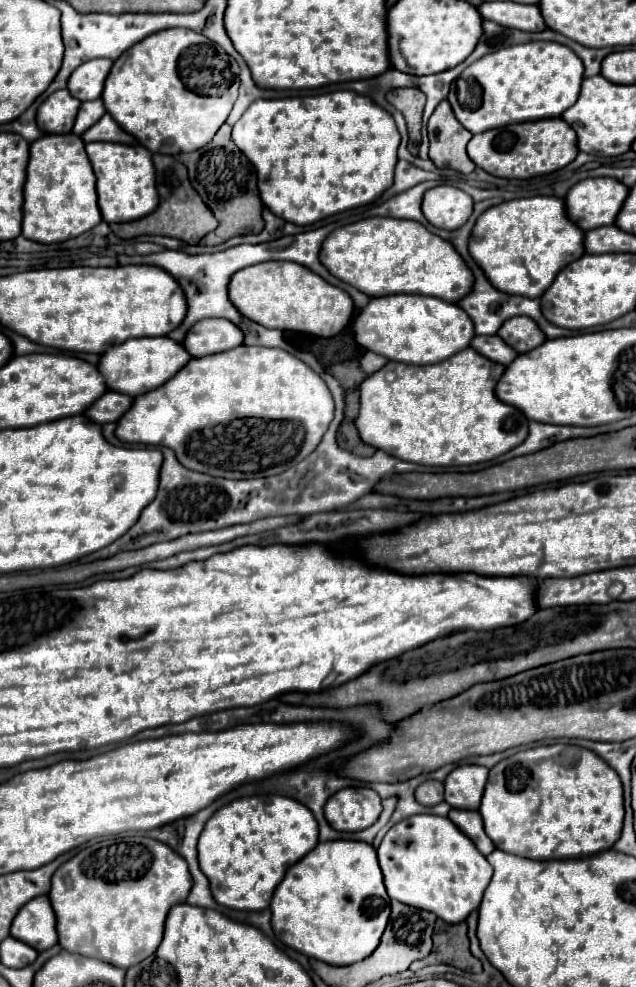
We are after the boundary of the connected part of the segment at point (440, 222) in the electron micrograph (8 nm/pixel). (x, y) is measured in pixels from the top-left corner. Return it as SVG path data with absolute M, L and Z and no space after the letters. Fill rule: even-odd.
M437 185L425 193L423 213L427 221L439 229L459 229L473 213L473 199L451 185Z

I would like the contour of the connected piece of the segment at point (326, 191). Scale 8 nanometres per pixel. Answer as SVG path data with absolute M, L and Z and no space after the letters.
M333 91L313 97L257 99L233 125L233 141L257 169L263 205L289 223L311 225L335 213L363 207L393 185L399 131L393 117L369 97L355 91Z

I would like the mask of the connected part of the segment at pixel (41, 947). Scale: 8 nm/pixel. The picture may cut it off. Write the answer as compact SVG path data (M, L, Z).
M41 895L19 909L11 925L11 935L33 945L37 951L45 951L57 943L55 913L47 895Z

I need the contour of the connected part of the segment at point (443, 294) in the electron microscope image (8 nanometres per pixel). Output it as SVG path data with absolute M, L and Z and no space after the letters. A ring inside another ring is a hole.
M371 217L371 219L363 219L357 223L345 225L341 229L335 229L323 241L319 259L337 279L357 287L369 297L395 295L395 293L421 293L421 295L445 299L449 303L457 303L473 287L473 273L469 273L469 267L465 265L463 257L455 251L455 247L449 241L427 231L421 223L409 221L409 219Z

